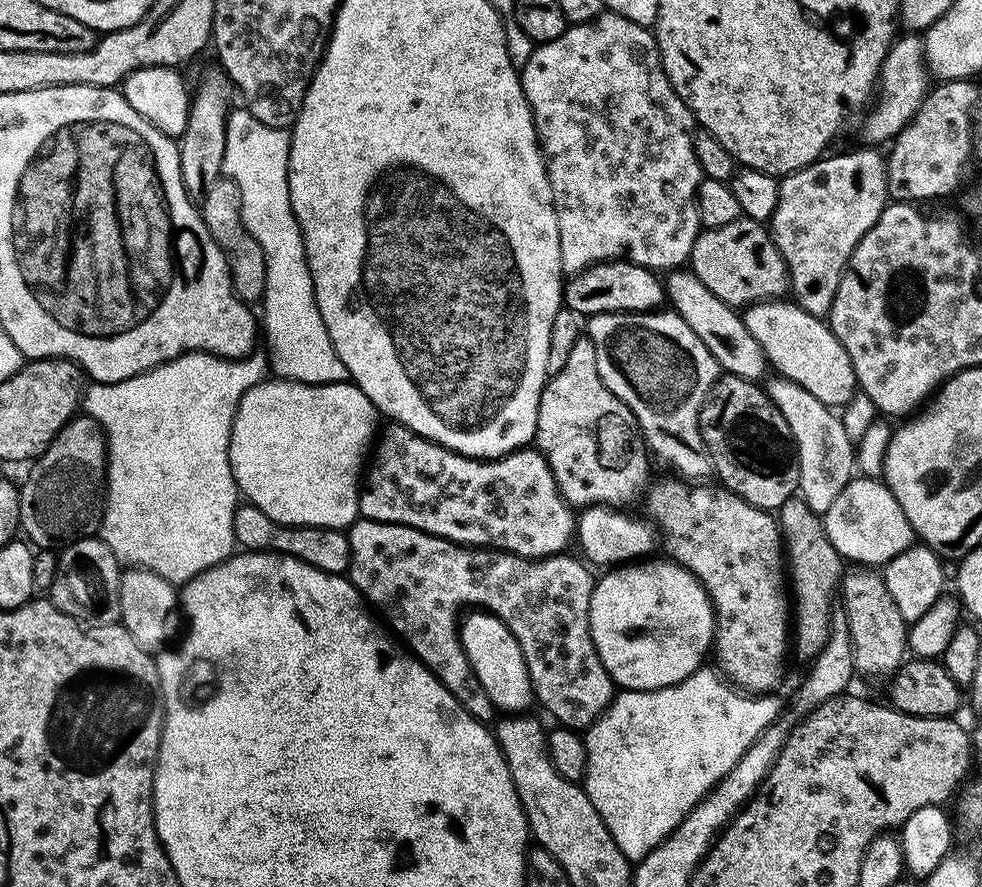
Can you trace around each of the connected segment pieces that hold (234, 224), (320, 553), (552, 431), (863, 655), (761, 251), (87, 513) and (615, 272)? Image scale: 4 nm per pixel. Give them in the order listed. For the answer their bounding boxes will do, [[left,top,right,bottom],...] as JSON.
[[202,178,266,302],[234,502,350,576],[535,334,650,510],[840,564,908,679],[690,218,790,310],[19,414,108,550],[563,260,666,318]]

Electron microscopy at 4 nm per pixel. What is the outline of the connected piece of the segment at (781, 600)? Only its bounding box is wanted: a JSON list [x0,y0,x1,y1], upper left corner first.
[646,479,790,693]

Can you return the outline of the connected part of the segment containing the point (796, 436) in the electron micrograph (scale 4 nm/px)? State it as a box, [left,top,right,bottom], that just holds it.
[764,377,856,515]

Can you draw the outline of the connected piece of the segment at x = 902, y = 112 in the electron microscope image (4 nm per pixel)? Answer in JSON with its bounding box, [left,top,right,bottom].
[863,34,930,146]

